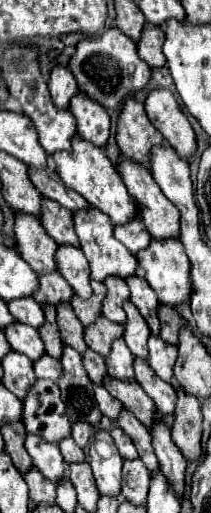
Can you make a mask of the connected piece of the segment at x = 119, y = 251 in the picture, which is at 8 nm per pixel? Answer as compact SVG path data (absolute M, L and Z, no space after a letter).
M96 207L78 209L78 211L74 211L74 229L76 229L76 235L80 239L80 249L82 249L82 253L86 255L86 259L90 263L90 277L92 279L104 281L110 275L126 279L126 277L134 275L134 271L138 267L138 261L120 241L116 241L114 233L112 233L114 225L106 217L106 213L102 213Z

